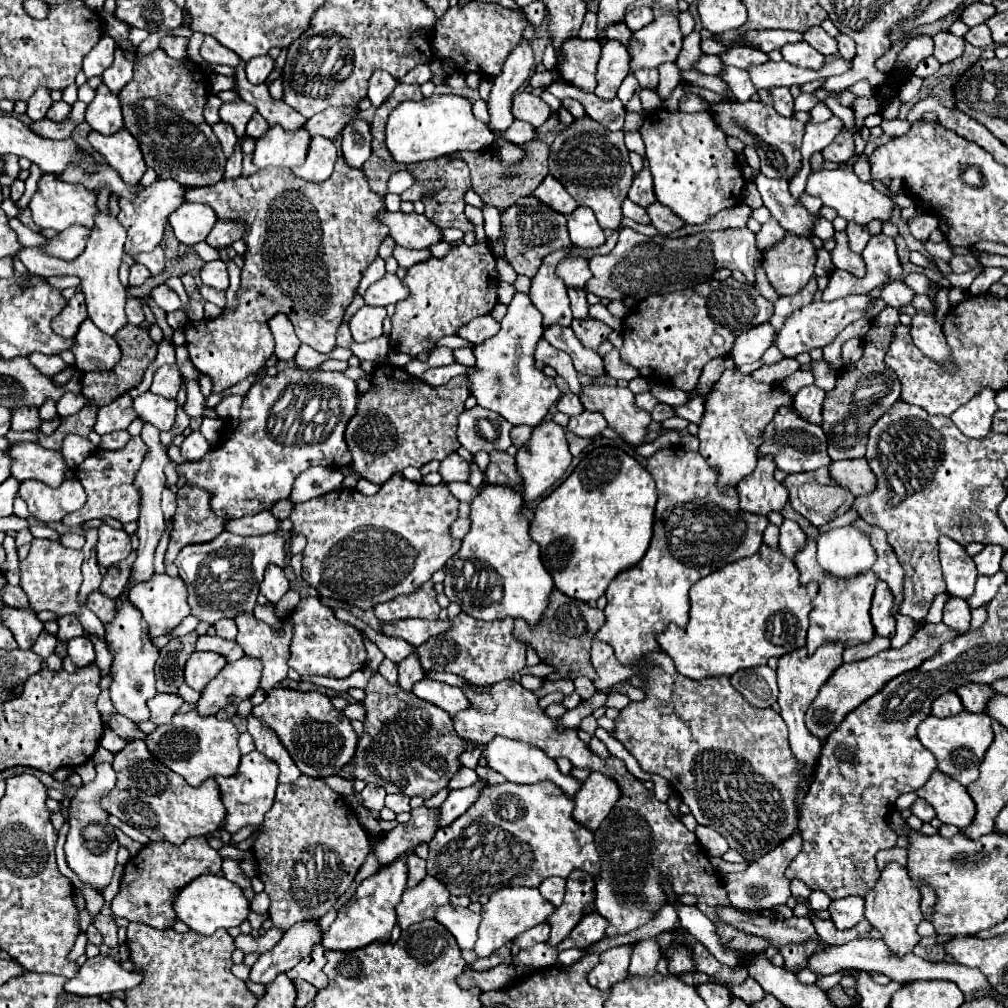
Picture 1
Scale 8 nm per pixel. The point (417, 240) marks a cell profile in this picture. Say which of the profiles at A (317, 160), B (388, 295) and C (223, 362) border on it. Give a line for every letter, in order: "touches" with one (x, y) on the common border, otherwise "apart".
A: apart
B: apart
C: touches (383, 223)

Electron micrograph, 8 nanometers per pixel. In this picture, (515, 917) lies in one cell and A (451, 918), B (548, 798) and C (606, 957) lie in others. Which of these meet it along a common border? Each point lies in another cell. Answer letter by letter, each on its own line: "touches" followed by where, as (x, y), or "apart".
A: touches (477, 931)
B: touches (513, 885)
C: apart

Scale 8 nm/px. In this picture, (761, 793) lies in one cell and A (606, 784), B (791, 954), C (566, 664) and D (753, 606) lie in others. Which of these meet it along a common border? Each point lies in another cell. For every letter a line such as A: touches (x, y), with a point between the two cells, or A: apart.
A: apart
B: apart
C: touches (591, 660)
D: touches (687, 676)

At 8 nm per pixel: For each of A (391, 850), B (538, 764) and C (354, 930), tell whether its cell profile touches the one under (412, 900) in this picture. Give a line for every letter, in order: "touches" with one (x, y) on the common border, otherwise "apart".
A: apart
B: apart
C: touches (397, 904)

